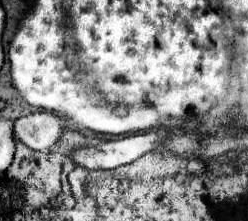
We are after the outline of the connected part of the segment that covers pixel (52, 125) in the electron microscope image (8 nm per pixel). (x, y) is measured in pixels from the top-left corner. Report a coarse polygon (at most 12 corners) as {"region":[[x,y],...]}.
{"region":[[52,112],[16,120],[16,138],[32,150],[50,150],[66,120]]}

